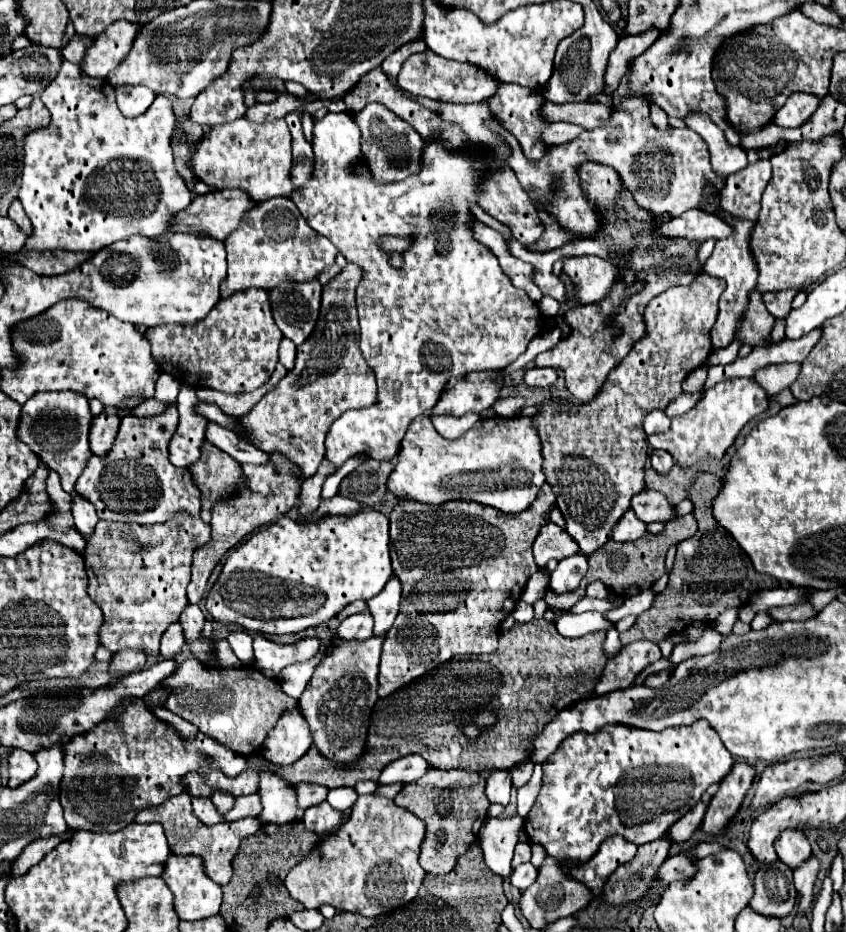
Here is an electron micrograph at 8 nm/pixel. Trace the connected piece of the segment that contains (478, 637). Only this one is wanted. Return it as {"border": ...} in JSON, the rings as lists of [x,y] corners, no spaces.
{"border":[[[545,484],[537,494],[535,502],[521,514],[509,516],[483,506],[477,502],[445,502],[445,504],[421,504],[421,502],[399,502],[391,520],[391,562],[393,572],[401,580],[403,598],[401,610],[391,626],[381,652],[379,664],[379,696],[385,698],[395,690],[403,688],[411,680],[427,674],[435,666],[451,660],[455,654],[479,654],[495,652],[499,628],[507,616],[511,616],[519,596],[525,588],[527,578],[537,570],[531,554],[531,544],[539,534],[541,526],[549,520],[549,510],[555,504],[551,486]]]}

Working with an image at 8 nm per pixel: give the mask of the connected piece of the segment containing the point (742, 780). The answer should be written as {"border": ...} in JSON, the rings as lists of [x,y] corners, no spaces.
{"border":[[[735,762],[733,770],[719,782],[717,794],[709,802],[709,810],[703,818],[703,830],[719,834],[727,820],[735,816],[739,810],[745,792],[749,790],[751,782],[755,778],[755,766],[747,762]]]}

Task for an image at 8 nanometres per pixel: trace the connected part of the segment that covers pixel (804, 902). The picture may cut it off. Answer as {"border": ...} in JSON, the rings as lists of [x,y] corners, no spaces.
{"border":[[[811,856],[805,864],[801,864],[795,872],[795,888],[799,894],[797,900],[797,908],[801,914],[805,914],[807,910],[811,910],[813,906],[813,888],[815,888],[815,880],[817,880],[817,872],[819,872],[819,862],[815,856]]]}

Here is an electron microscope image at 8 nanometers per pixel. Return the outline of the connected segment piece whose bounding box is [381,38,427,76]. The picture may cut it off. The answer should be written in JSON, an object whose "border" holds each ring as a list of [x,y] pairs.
{"border":[[[417,38],[417,42],[407,42],[405,46],[397,48],[389,58],[385,58],[385,62],[381,64],[381,68],[385,70],[385,74],[389,74],[389,76],[397,76],[399,70],[401,70],[401,64],[403,64],[411,54],[415,54],[415,52],[423,52],[425,48],[427,48],[427,46],[425,46],[425,42],[423,42],[421,38]]]}

